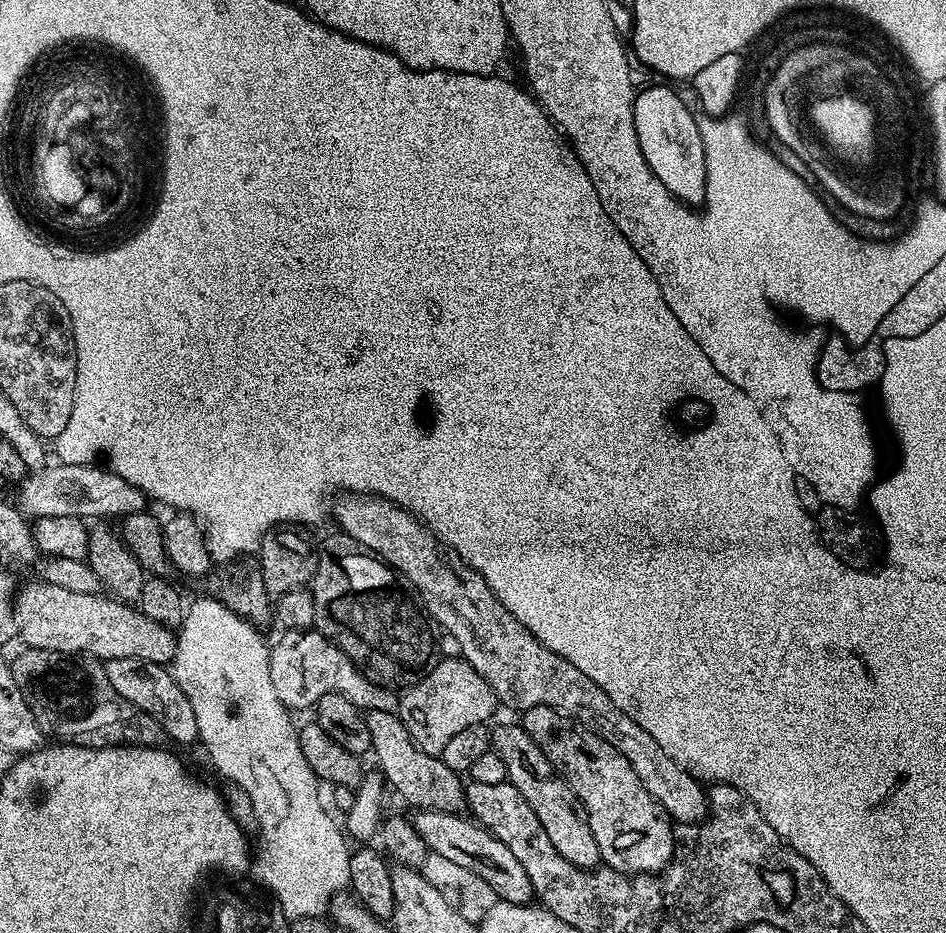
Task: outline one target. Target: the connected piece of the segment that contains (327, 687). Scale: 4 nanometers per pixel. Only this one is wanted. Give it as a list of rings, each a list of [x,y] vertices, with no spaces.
[[[292,630],[284,634],[284,637],[270,648],[268,665],[270,682],[274,682],[274,691],[278,693],[278,698],[289,710],[311,709],[323,696],[331,692],[350,698],[350,702],[354,702],[361,710],[377,708],[383,712],[390,712],[398,704],[397,693],[392,693],[391,687],[365,674],[356,661],[349,660],[348,655],[342,652],[337,644],[333,644],[321,632],[315,630]]]

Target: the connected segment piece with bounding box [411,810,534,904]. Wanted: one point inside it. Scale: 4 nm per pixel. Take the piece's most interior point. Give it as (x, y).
(464, 842)

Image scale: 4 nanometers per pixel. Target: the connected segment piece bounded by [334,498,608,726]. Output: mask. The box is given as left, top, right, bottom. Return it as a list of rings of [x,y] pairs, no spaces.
[[[344,498],[337,508],[335,505],[334,516],[335,512],[337,522],[344,527],[341,529],[353,536],[361,548],[379,556],[385,564],[401,572],[411,582],[425,612],[439,627],[441,624],[445,628],[443,631],[447,635],[455,638],[462,659],[474,666],[476,673],[492,687],[497,701],[503,707],[505,704],[508,708],[517,708],[517,713],[523,714],[534,706],[550,706],[557,712],[563,712],[580,726],[584,725],[582,716],[596,720],[594,714],[598,714],[598,700],[607,698],[606,690],[586,678],[586,674],[582,674],[578,666],[538,642],[538,638],[534,638],[534,634],[530,634],[530,630],[526,630],[526,626],[522,626],[522,622],[515,620],[506,606],[500,604],[499,598],[492,593],[486,581],[471,570],[465,571],[461,561],[445,545],[439,543],[412,513],[383,498]]]

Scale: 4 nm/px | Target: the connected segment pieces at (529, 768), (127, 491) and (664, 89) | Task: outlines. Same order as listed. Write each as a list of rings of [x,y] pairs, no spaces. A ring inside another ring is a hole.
[[[519,723],[504,724],[497,732],[493,731],[490,736],[494,751],[501,756],[502,762],[508,771],[507,783],[513,784],[530,802],[530,810],[538,816],[538,822],[554,842],[554,850],[566,858],[574,867],[581,870],[592,870],[601,863],[598,842],[594,842],[594,834],[590,830],[590,822],[584,813],[584,807],[580,805],[580,799],[574,794],[574,790],[558,775],[556,768],[538,750],[538,746],[526,734],[526,730]]]
[[[56,462],[25,476],[23,480],[19,481],[18,488],[20,488],[20,493],[17,494],[16,498],[14,497],[14,500],[20,511],[28,518],[39,518],[41,516],[57,516],[58,518],[70,518],[71,516],[77,518],[89,518],[88,516],[108,518],[104,516],[116,516],[115,518],[123,518],[130,515],[131,512],[143,512],[146,508],[144,493],[132,484],[126,483],[118,474],[109,472],[107,467],[104,466]]]
[[[656,84],[633,97],[635,102],[634,126],[638,134],[639,148],[652,172],[676,199],[689,207],[703,205],[706,174],[705,146],[698,131],[695,111],[689,109],[671,85]]]

